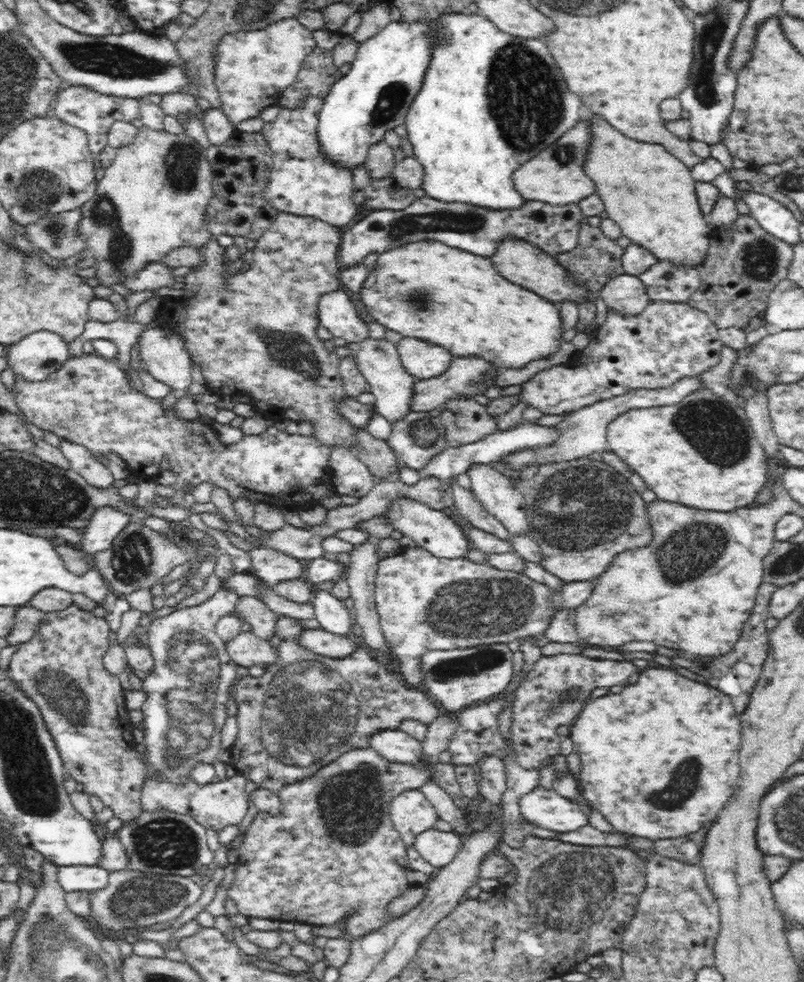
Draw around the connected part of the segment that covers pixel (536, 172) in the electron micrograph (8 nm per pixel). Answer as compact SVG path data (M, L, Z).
M580 118L576 127L560 137L554 146L544 148L538 156L530 158L526 164L516 168L512 173L515 190L524 201L545 202L550 206L566 206L577 203L596 192L594 182L590 182L582 164L590 146L590 132L587 120Z

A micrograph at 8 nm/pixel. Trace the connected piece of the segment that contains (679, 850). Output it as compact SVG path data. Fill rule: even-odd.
M702 829L686 837L653 841L654 852L656 855L671 858L678 862L698 865L706 831L707 829Z

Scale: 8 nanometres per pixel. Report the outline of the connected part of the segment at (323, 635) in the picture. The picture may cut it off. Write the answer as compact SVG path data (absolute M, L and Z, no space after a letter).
M322 629L302 632L302 636L300 636L298 642L300 642L300 646L304 646L316 654L334 659L347 658L357 650L352 635L338 635Z

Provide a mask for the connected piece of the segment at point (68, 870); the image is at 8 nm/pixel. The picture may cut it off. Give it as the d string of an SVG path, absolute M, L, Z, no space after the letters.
M74 865L58 867L57 878L66 892L101 890L108 885L110 871L99 865Z

